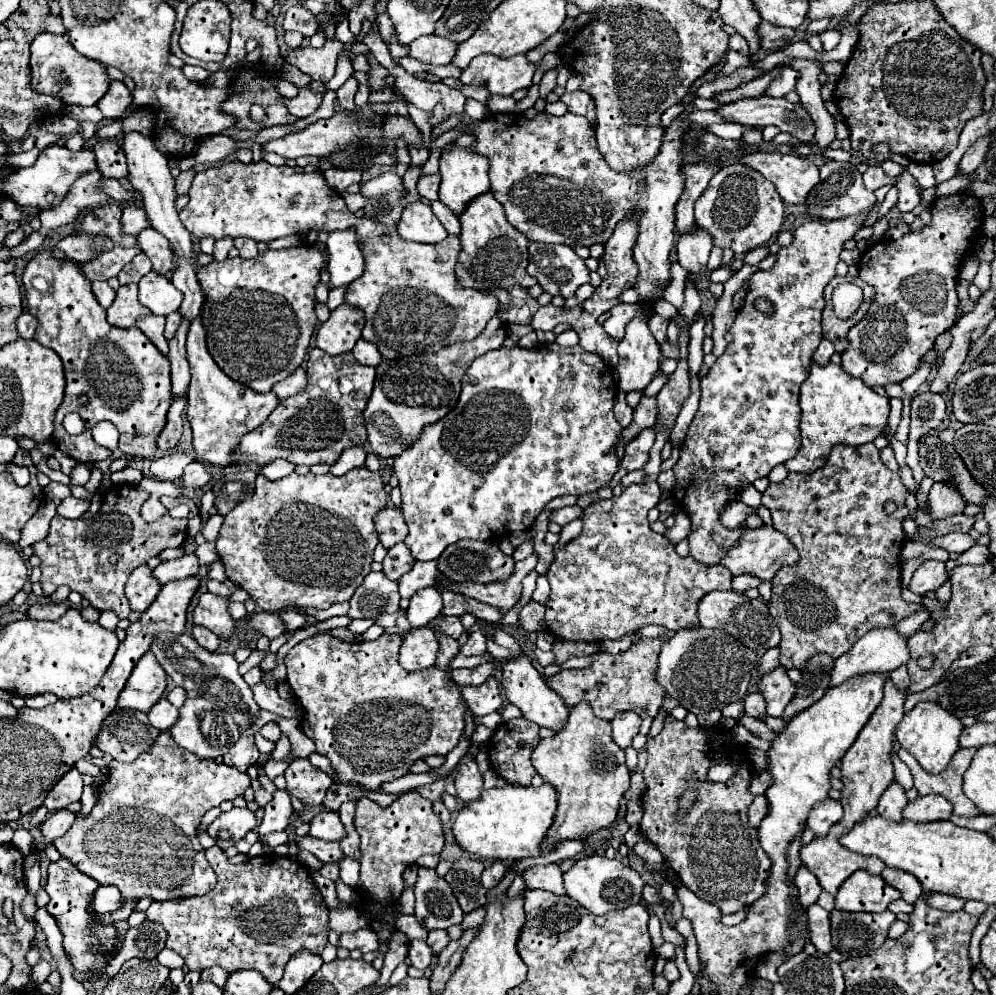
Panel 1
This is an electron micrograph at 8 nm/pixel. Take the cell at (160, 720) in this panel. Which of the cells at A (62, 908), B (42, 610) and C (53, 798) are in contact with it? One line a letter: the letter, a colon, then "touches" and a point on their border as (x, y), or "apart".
A: apart
B: apart
C: apart

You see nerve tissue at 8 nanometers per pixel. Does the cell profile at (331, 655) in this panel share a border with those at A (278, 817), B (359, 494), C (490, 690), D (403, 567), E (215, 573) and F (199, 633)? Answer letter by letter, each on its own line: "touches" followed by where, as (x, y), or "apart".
A: apart
B: apart
C: touches (463, 699)
D: apart
E: apart
F: apart

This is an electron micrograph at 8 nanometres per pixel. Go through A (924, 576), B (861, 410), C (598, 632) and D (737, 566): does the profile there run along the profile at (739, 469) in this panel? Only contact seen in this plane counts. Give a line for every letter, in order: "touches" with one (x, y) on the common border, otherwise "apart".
A: apart
B: touches (800, 414)
C: touches (703, 563)
D: touches (732, 546)

